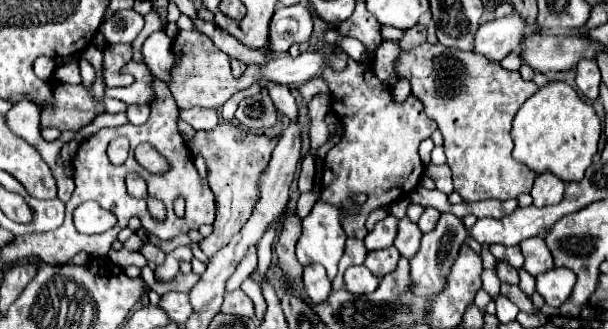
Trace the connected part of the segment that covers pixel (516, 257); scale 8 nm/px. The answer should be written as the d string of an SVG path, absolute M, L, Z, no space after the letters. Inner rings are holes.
M492 244L490 252L496 256L496 260L504 260L508 264L512 264L514 268L520 268L524 264L524 256L520 246L500 246L500 244Z

